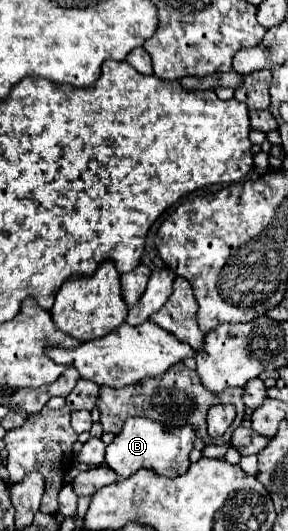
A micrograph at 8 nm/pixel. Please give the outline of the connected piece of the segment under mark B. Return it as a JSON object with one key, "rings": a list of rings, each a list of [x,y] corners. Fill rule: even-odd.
{"rings":[[[144,416],[126,420],[122,432],[106,448],[106,464],[122,478],[132,476],[140,468],[158,470],[158,474],[184,474],[190,468],[190,452],[194,450],[196,432],[192,426],[166,426]]]}

